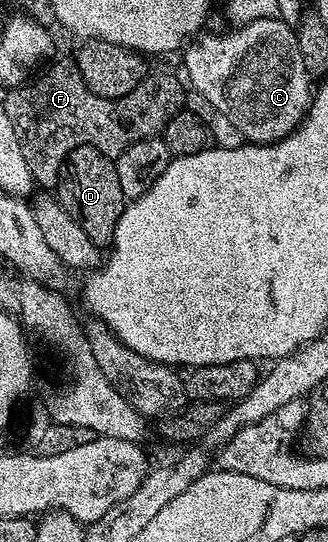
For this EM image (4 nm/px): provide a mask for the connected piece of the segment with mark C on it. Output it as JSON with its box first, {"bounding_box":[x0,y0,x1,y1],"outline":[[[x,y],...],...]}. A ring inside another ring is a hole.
{"bounding_box":[185,16,312,144],"outline":[[[278,16],[252,20],[250,23],[227,29],[223,34],[199,33],[185,47],[187,78],[185,81],[188,86],[190,81],[189,89],[206,97],[212,103],[212,108],[224,112],[224,116],[228,116],[228,120],[236,124],[236,128],[247,143],[265,144],[287,138],[293,130],[298,129],[312,101],[312,86],[310,90],[312,75],[305,68],[297,29]]]}

